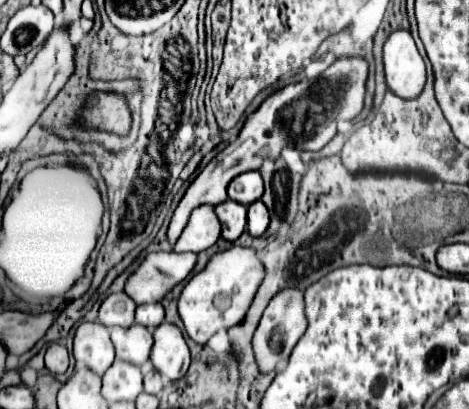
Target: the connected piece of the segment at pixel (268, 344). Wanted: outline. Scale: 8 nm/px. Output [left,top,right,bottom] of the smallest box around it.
[252,290,306,374]

